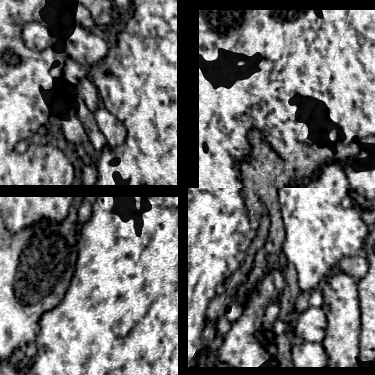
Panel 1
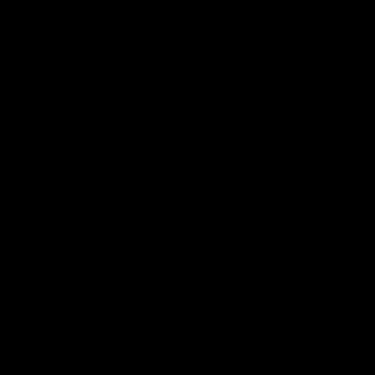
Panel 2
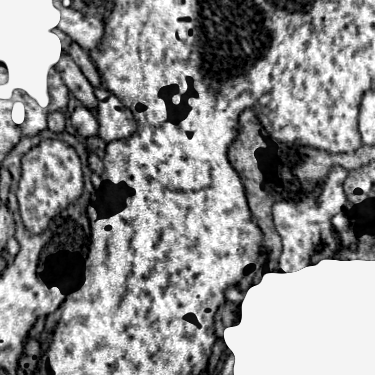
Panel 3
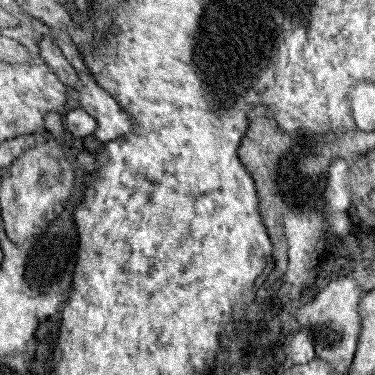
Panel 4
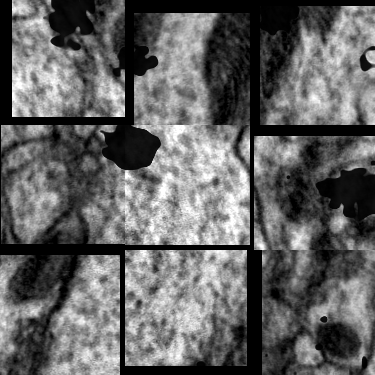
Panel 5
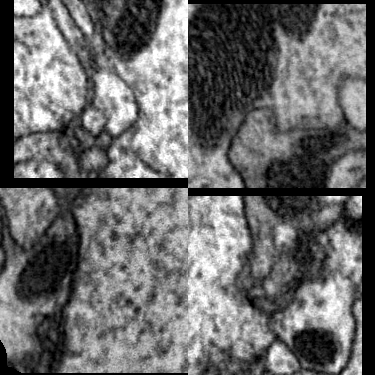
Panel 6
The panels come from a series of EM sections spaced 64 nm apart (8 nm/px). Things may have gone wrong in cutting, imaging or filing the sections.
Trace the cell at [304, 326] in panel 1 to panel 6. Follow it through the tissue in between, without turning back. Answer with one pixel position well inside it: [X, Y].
[278, 361]

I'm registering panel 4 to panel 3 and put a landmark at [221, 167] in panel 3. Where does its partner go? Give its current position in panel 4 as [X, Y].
[230, 168]

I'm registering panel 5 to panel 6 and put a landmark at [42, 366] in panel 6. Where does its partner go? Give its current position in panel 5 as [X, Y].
[26, 370]

